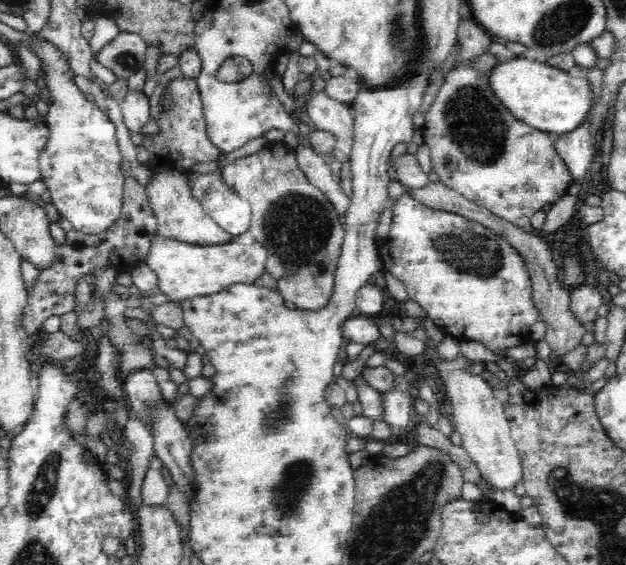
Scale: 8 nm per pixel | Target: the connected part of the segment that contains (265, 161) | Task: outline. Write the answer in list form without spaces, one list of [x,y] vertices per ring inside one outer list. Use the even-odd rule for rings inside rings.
[[[276,146],[274,152],[270,150],[262,150],[260,154],[252,154],[252,156],[244,156],[244,158],[235,159],[232,163],[224,166],[221,170],[223,181],[238,195],[245,198],[252,206],[252,220],[249,231],[255,238],[256,242],[259,242],[264,248],[266,248],[268,256],[265,262],[265,272],[268,272],[272,278],[276,279],[277,291],[282,294],[282,298],[286,302],[292,302],[297,309],[311,310],[319,309],[329,301],[332,291],[334,290],[335,283],[335,270],[339,263],[339,254],[341,253],[341,246],[345,235],[345,227],[340,224],[338,212],[335,210],[335,206],[328,200],[328,197],[318,190],[317,185],[313,185],[308,181],[306,174],[298,167],[298,159],[294,152],[288,152],[284,146]]]

